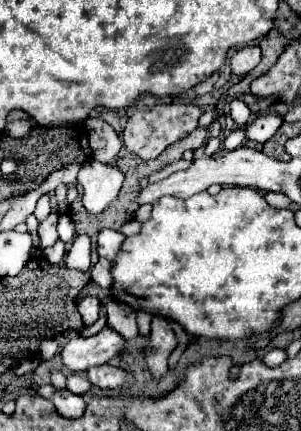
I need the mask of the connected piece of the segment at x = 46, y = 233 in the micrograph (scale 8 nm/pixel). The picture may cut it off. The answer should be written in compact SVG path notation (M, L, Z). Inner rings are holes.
M50 214L44 222L40 223L38 228L38 234L40 236L40 246L41 250L44 248L49 248L58 240L58 232L56 232L56 222L58 222L58 216L56 214Z

